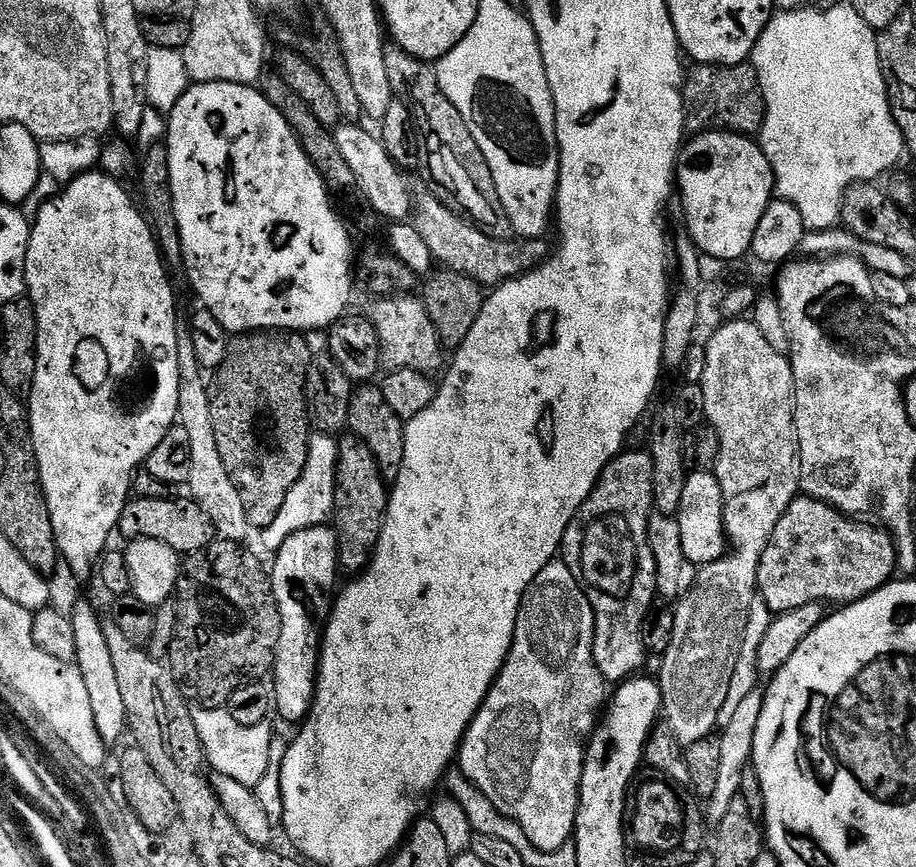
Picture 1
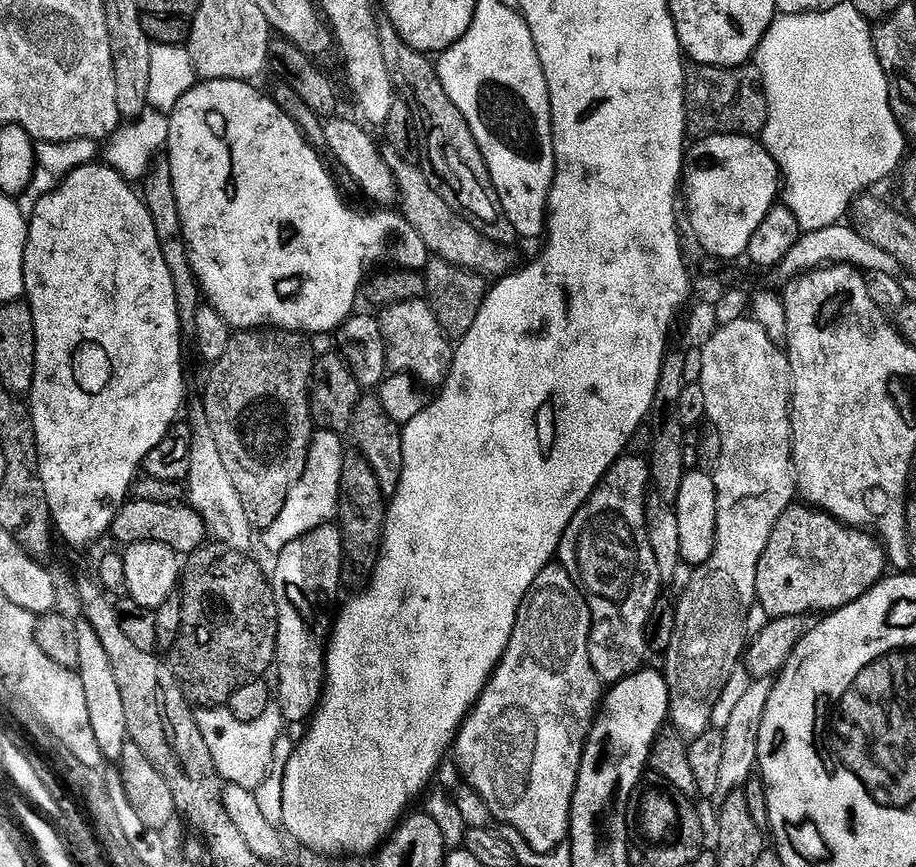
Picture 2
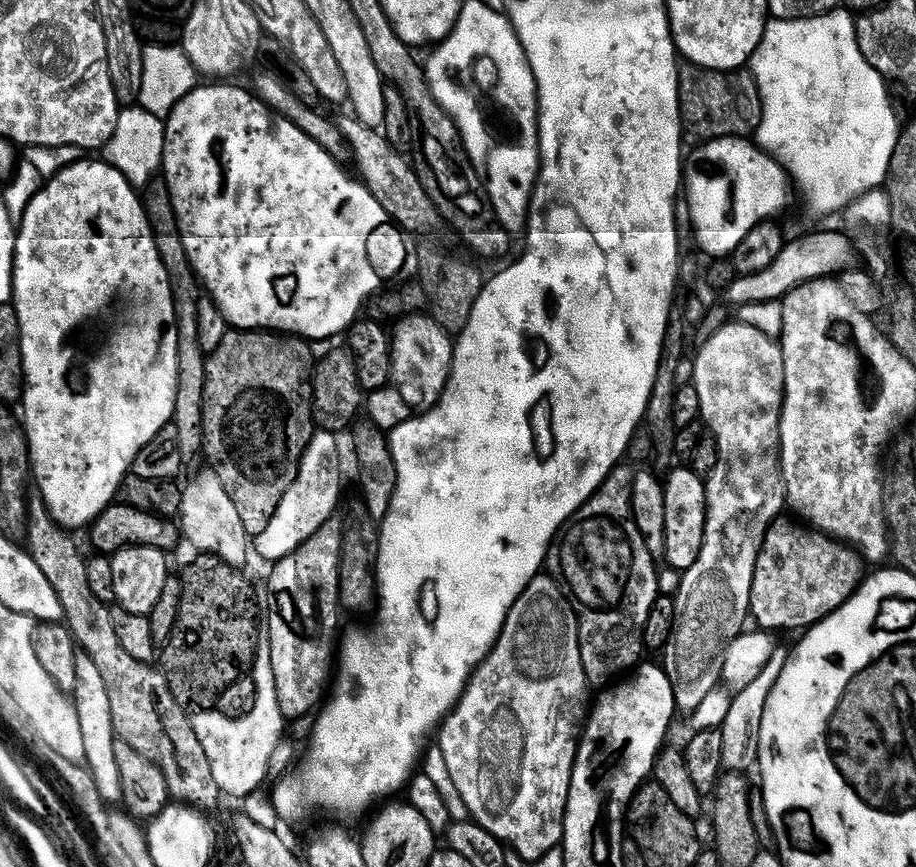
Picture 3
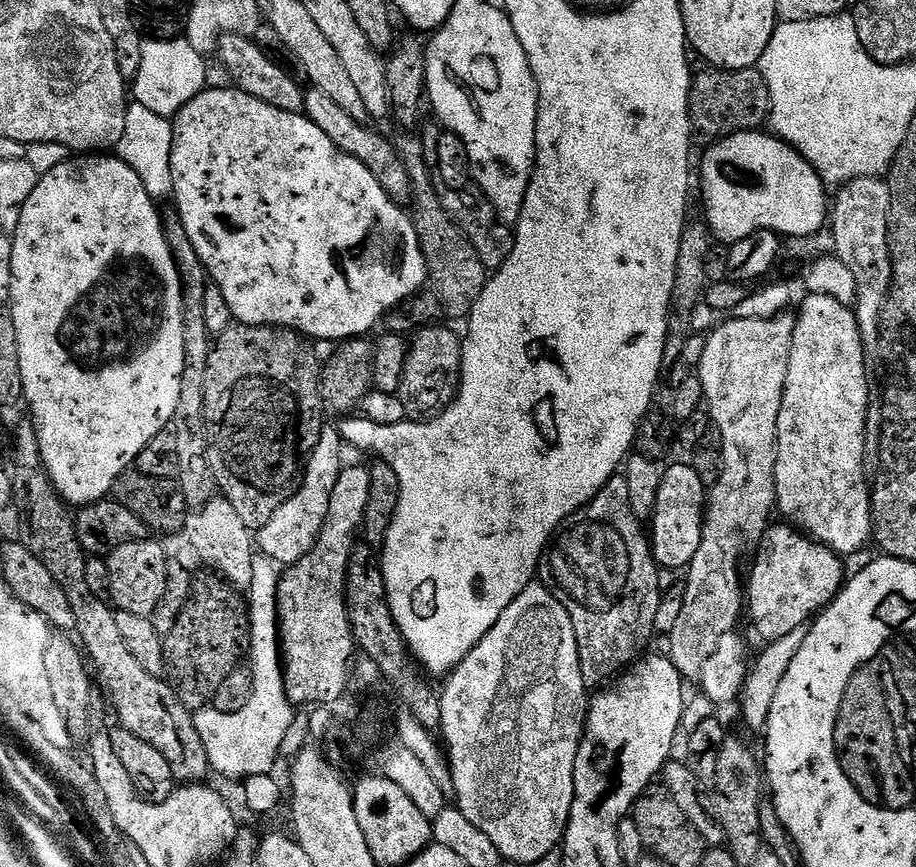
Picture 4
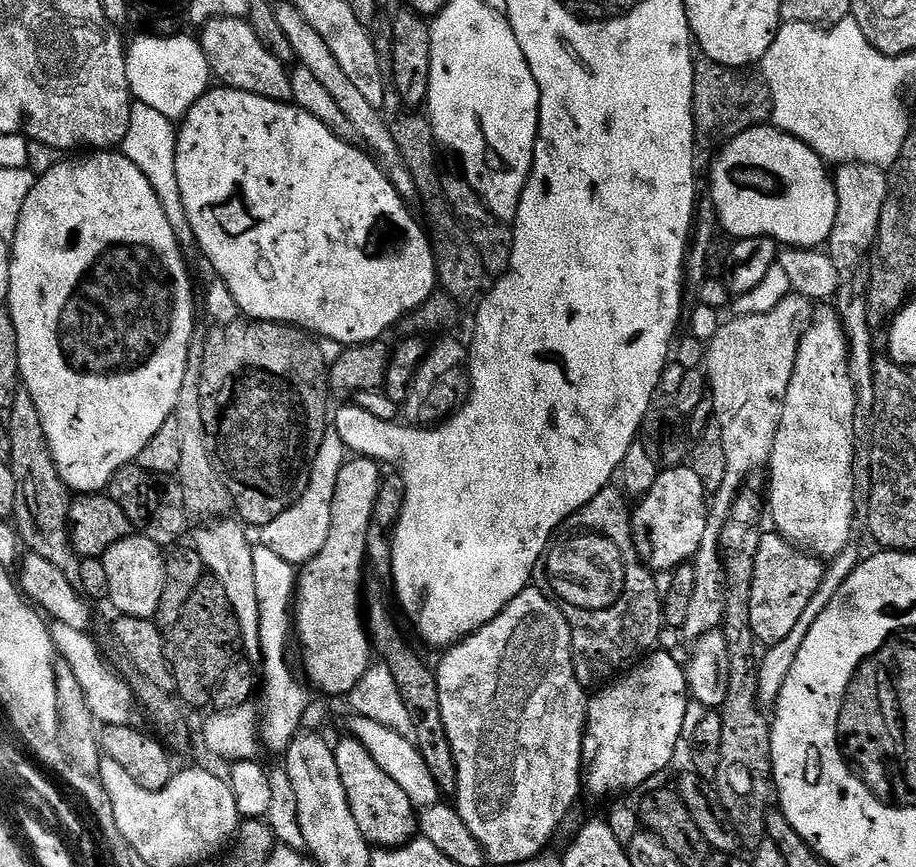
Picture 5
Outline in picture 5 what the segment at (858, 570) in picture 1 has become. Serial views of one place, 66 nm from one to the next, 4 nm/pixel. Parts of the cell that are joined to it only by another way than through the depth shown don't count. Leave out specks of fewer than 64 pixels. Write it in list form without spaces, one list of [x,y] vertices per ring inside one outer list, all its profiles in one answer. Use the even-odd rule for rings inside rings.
[[[769,530],[761,535],[758,558],[754,558],[754,582],[750,590],[750,626],[761,645],[777,644],[786,638],[786,634],[790,634],[798,618],[802,618],[806,602],[810,602],[818,586],[822,586],[825,569],[817,557],[797,548],[779,532]]]

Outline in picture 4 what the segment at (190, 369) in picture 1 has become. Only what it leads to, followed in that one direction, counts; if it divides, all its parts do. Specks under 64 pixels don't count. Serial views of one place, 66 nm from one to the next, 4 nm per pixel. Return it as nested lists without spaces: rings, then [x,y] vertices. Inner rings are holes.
[[[214,498],[203,508],[193,511],[186,525],[187,536],[193,550],[208,563],[205,565],[209,569],[215,570],[237,589],[247,590],[252,587],[254,536],[228,500]]]

